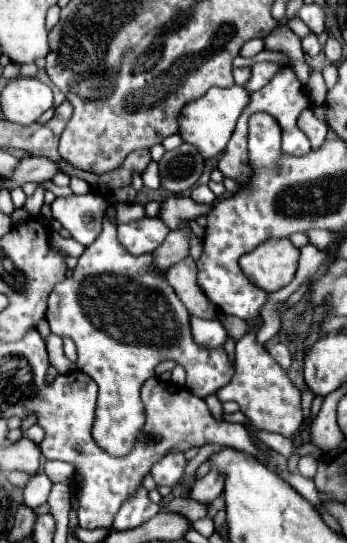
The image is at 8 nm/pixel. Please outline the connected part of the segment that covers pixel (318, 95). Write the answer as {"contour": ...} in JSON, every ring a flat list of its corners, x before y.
{"contour":[[311,70,311,78,307,82,307,92,313,100,315,106,321,106,325,102,325,96,327,96,327,90,325,90,325,84,323,84,323,76,321,72,317,70]]}

